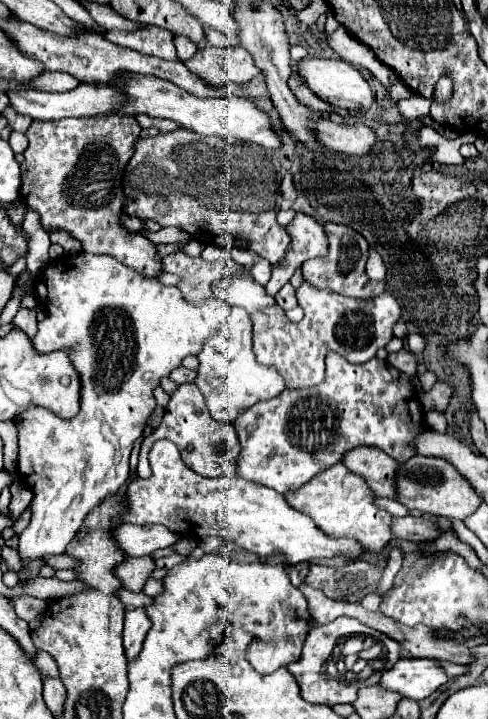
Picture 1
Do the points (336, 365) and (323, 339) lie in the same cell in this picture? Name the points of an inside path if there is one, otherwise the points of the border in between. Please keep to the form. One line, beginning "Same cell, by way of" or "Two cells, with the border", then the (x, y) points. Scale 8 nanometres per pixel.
Two cells, with the border (304, 388), (317, 386), (326, 379), (326, 356), (328, 352), (332, 351), (341, 354), (354, 364), (367, 362), (375, 357)

